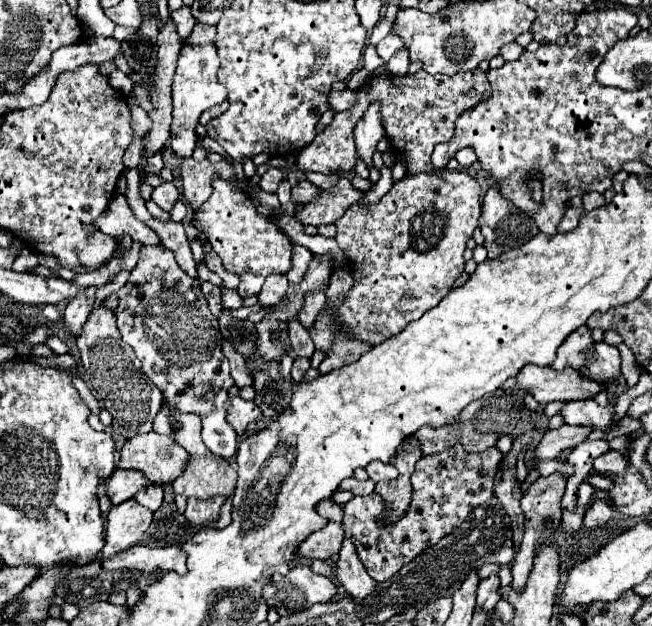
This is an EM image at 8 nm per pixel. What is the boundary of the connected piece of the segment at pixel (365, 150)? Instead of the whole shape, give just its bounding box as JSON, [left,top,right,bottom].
[355,101,385,167]

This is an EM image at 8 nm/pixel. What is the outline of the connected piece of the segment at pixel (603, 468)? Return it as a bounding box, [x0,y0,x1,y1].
[593,451,629,475]

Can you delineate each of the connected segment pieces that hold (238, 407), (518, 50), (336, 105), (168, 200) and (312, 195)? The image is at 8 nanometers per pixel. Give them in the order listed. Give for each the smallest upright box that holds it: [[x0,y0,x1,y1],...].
[[229,397,259,435],[499,43,525,61],[329,89,357,111],[151,183,179,211],[291,179,319,203]]

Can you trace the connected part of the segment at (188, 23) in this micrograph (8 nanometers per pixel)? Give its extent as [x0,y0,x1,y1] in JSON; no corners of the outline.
[173,7,195,37]

